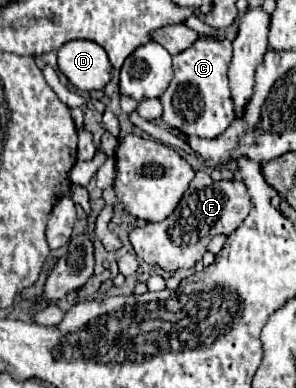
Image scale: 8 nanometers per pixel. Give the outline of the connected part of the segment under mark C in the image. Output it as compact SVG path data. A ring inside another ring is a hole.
M197 39L191 47L173 57L175 77L167 91L161 95L163 121L179 129L187 137L215 139L233 121L233 101L229 93L227 69L231 63L231 41Z

